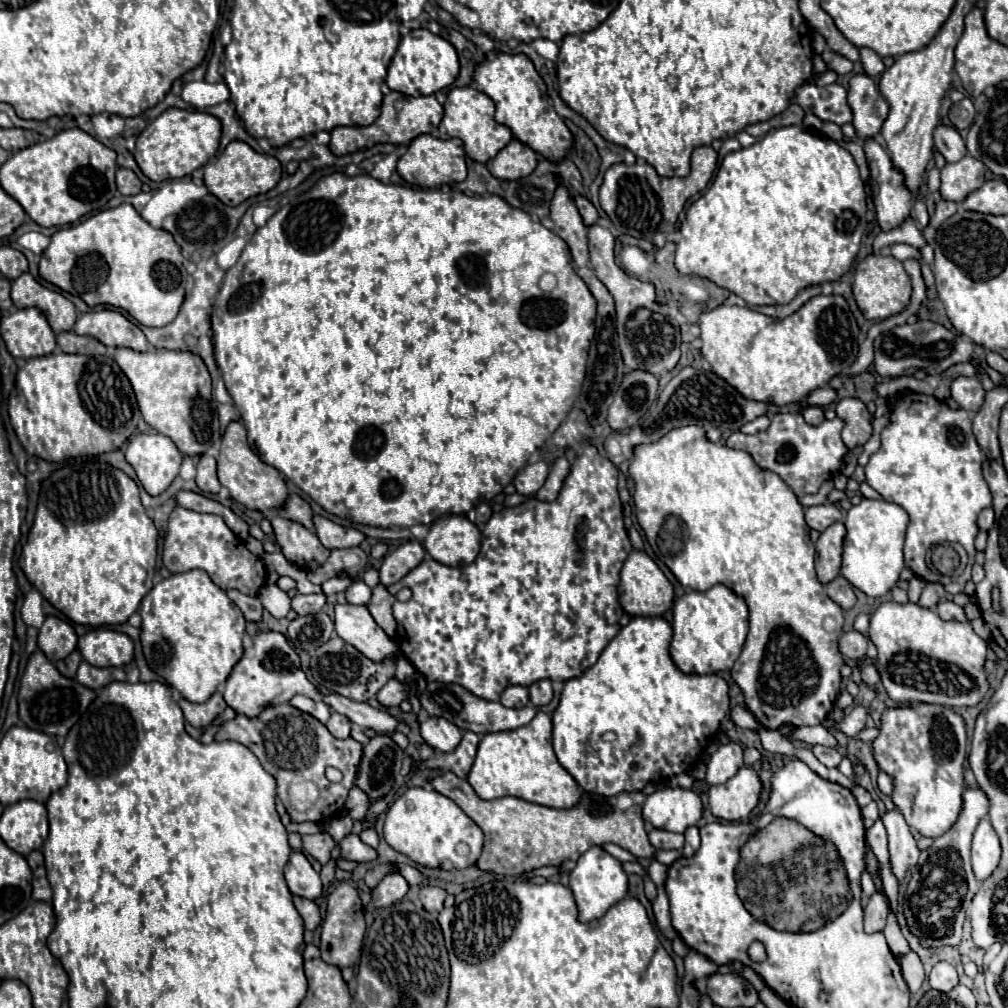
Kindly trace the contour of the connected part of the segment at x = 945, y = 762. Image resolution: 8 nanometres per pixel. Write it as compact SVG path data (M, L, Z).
M915 704L911 708L889 708L883 712L879 736L873 742L875 760L879 768L893 776L895 790L891 794L895 806L903 812L907 824L921 836L937 838L945 834L957 820L963 804L963 762L967 758L965 724L959 714L939 704Z

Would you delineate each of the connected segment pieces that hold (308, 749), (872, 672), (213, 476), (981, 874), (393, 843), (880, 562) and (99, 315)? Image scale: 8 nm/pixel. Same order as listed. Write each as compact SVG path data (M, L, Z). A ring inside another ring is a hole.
M291 704L267 706L255 718L237 714L233 720L223 722L223 726L215 734L215 740L239 742L239 744L247 746L257 756L261 766L271 776L275 776L277 794L279 794L281 802L285 804L293 822L305 822L305 820L321 822L325 818L343 814L345 812L343 804L347 800L349 790L353 788L353 782L355 782L355 776L357 776L357 770L359 770L359 762L361 762L361 754L363 754L363 744L355 742L353 738L339 740L339 738L331 736L331 732L327 732L327 728L317 718L313 718L307 712L301 712L301 710L293 708ZM327 766L339 768L343 772L343 780L339 784L333 784L333 782L327 780L327 776L325 776ZM297 774L301 774L305 780L315 782L317 788L319 788L319 798L311 806L311 810L307 810L307 812L297 812L289 804L289 798L287 798L289 784L297 778Z
M867 664L861 668L861 680L867 684L867 686L873 686L877 680L879 680L879 672L873 664Z
M201 454L199 456L199 464L197 464L197 478L195 478L197 486L203 492L211 492L217 494L221 484L217 480L217 462L211 454Z
M983 818L973 834L973 844L971 844L971 860L977 880L989 878L991 872L997 868L999 858L1001 858L999 838L995 836L991 822Z
M409 788L395 798L387 810L383 836L393 850L409 856L413 862L445 870L475 866L483 848L481 828L453 800L435 790L423 788Z
M867 500L853 506L847 512L845 528L847 536L843 542L843 564L841 574L867 596L883 596L887 594L899 580L899 574L905 566L903 562L903 544L905 530L909 524L907 512L893 502L887 500Z
M101 308L85 312L77 318L73 330L81 336L95 336L99 342L111 348L127 346L137 352L147 350L147 338L143 336L141 328L117 310Z

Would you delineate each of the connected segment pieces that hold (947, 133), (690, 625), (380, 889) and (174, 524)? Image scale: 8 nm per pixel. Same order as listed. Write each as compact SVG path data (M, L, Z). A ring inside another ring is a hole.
M939 124L935 128L935 148L945 156L947 162L957 162L967 154L965 140L953 126L947 124Z
M715 584L705 592L685 592L673 606L671 658L685 674L711 674L731 670L739 658L749 632L749 612L741 596L725 584Z
M395 872L395 874L385 876L371 890L371 902L369 902L369 906L365 910L373 912L373 910L379 910L379 908L385 908L385 906L391 906L391 904L403 900L403 896L407 894L407 888L409 888L409 884L405 882L405 878L401 874Z
M175 506L169 516L163 564L169 568L169 572L187 572L193 568L205 570L209 578L223 590L237 588L249 596L255 596L265 584L263 562L247 550L247 546L227 528L221 516L193 512L183 506Z

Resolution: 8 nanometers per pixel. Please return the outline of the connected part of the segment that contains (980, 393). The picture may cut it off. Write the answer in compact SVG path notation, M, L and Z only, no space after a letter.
M959 376L953 380L951 384L951 398L969 412L977 412L983 406L983 398L985 398L985 390L981 386L981 382L977 378L967 378L967 376Z

